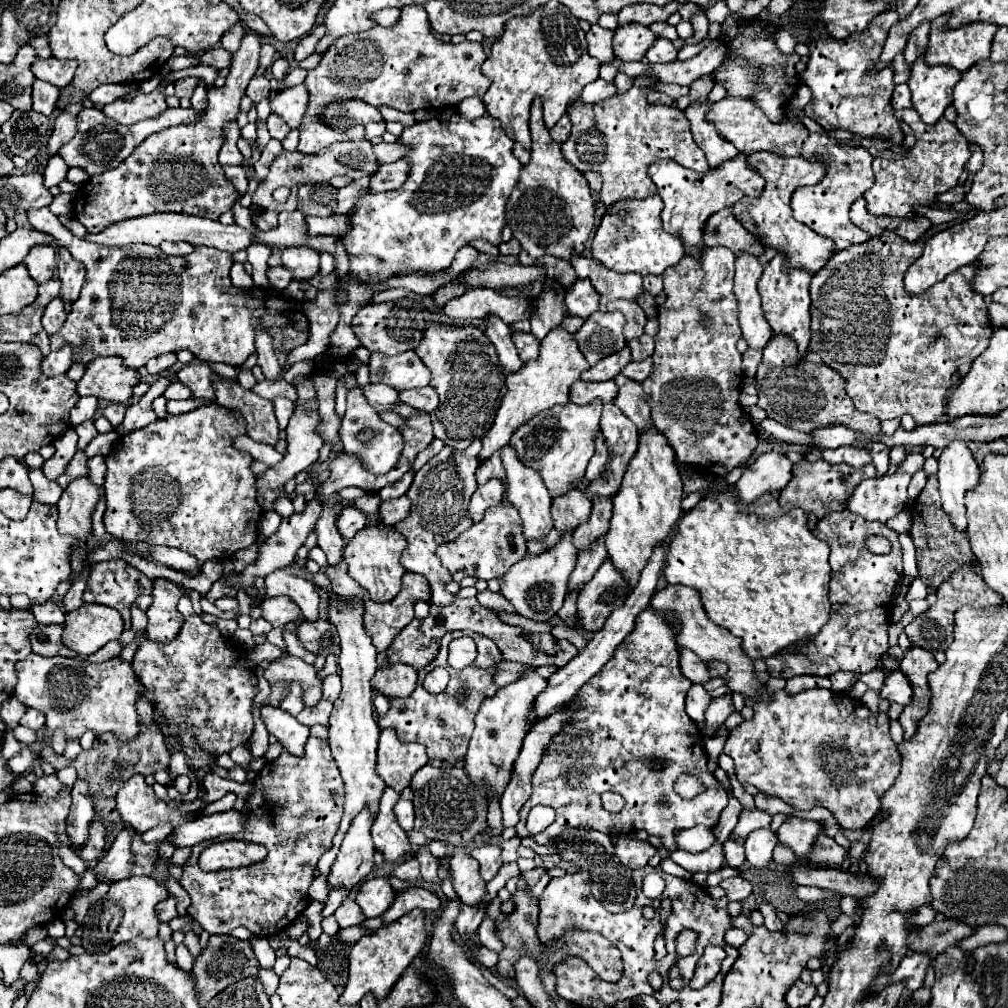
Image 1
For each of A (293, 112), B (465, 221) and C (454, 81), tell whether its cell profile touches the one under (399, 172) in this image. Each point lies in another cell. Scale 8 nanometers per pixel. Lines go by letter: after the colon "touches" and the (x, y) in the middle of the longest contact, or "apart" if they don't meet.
A: apart
B: touches (395, 188)
C: apart

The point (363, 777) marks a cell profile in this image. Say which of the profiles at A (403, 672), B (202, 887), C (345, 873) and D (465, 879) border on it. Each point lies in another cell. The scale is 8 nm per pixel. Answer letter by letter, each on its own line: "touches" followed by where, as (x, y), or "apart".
A: touches (370, 680)
B: touches (341, 779)
C: touches (361, 810)
D: apart

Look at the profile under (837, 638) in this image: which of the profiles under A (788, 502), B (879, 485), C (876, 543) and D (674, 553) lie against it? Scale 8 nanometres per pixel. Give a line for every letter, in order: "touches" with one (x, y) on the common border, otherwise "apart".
A: touches (830, 511)
B: touches (863, 516)
C: touches (884, 538)
D: touches (828, 598)

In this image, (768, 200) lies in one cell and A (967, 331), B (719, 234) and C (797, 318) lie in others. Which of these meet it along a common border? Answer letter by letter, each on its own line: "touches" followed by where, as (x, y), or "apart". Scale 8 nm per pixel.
A: touches (825, 264)
B: touches (746, 229)
C: touches (793, 266)

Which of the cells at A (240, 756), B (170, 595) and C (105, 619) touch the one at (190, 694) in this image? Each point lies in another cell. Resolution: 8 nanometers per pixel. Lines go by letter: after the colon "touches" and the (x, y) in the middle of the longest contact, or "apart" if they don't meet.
A: touches (236, 745)
B: touches (179, 628)
C: apart

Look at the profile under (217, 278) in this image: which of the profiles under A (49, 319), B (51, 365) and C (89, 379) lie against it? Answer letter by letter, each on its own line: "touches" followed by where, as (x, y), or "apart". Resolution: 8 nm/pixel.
A: touches (60, 327)
B: touches (66, 343)
C: touches (115, 355)

